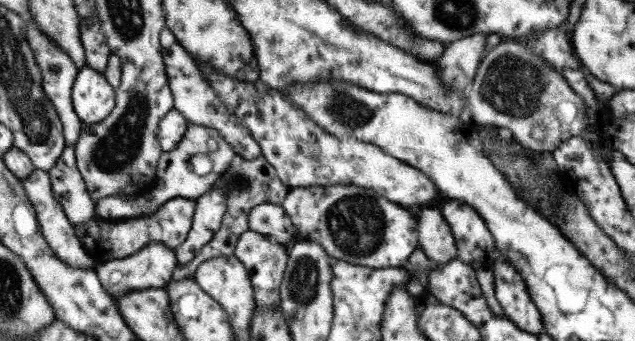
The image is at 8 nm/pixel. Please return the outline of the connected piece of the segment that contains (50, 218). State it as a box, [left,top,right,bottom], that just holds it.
[21,169,96,268]

